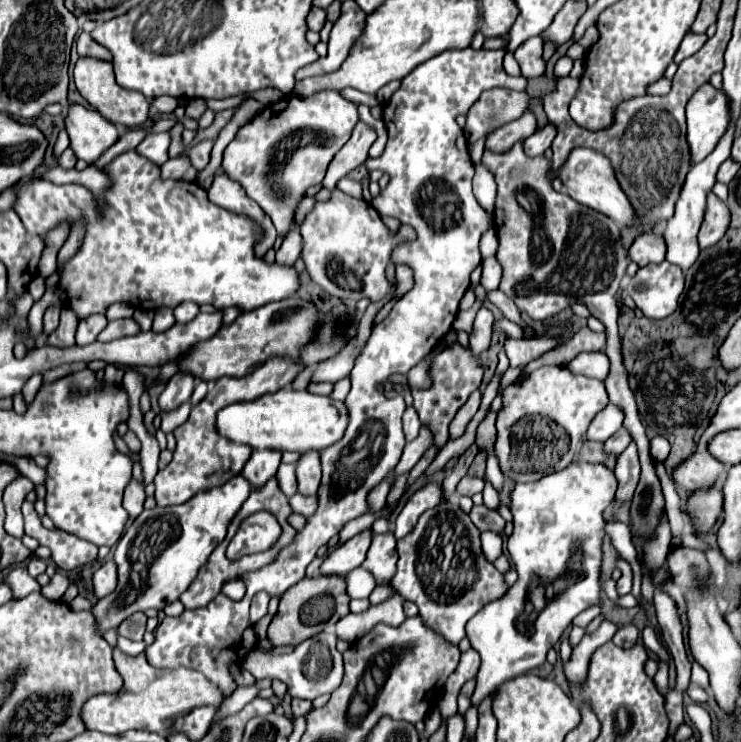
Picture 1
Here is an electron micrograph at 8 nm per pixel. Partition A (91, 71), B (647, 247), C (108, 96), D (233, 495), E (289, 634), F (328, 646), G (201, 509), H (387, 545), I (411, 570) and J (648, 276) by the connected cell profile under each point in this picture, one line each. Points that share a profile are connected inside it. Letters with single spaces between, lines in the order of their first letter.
A C
B
D G
E
F
H
I
J

